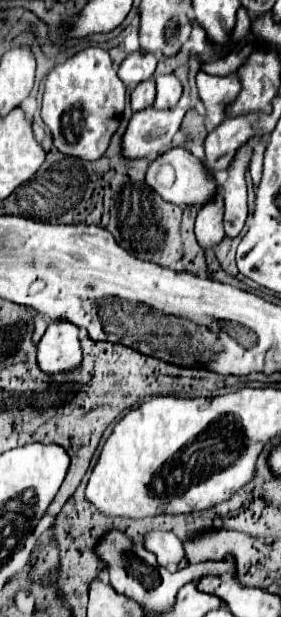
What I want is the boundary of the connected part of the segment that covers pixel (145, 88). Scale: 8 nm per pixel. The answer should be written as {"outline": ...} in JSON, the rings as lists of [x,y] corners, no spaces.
{"outline":[[[145,80],[145,82],[141,82],[141,84],[133,90],[133,94],[131,94],[131,108],[133,108],[133,112],[139,112],[139,110],[143,110],[143,108],[153,106],[155,94],[157,94],[157,90],[155,90],[155,80]]]}

